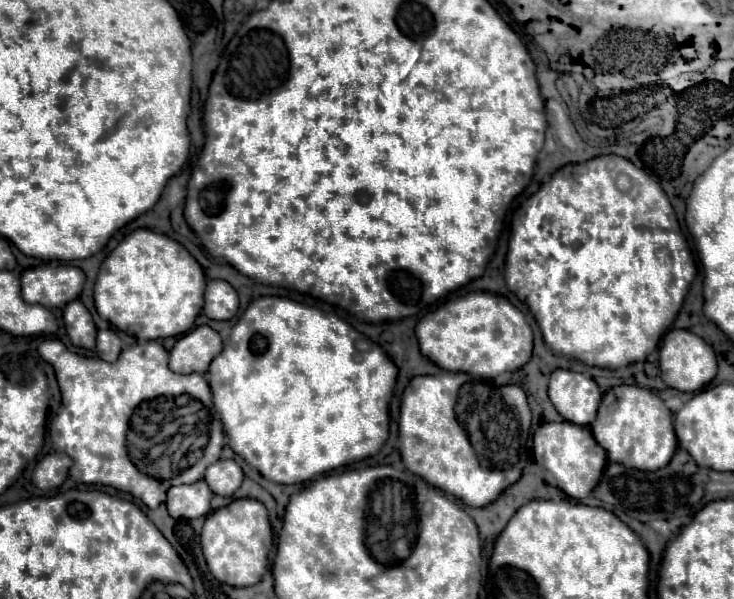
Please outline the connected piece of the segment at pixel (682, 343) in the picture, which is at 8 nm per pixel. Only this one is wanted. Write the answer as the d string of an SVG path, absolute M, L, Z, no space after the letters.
M671 329L663 337L663 345L659 351L659 367L661 367L661 379L665 385L679 389L679 391L699 391L717 373L717 359L713 349L695 333L685 331L685 329Z

